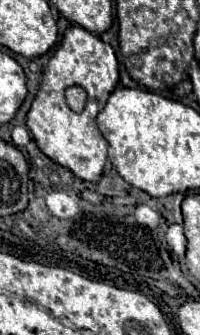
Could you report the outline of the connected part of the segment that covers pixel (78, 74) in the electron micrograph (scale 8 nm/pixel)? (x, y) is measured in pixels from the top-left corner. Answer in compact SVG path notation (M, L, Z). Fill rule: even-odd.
M78 25L68 27L64 31L62 45L52 55L50 63L44 69L42 85L26 117L26 125L32 131L40 151L84 181L98 181L106 163L108 141L96 127L96 115L104 107L116 83L118 83L118 59L110 43L104 43L98 35L86 31L84 27ZM72 85L80 85L88 93L88 103L82 113L74 113L66 105L64 91Z

